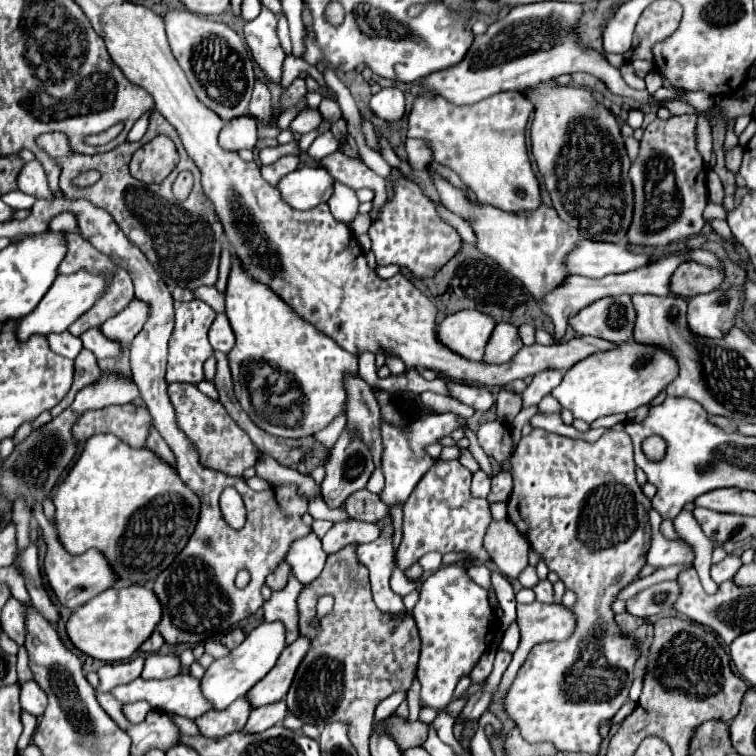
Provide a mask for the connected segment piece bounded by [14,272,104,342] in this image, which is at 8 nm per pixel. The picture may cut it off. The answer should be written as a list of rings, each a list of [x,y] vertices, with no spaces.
[[[76,272],[74,276],[58,276],[54,280],[54,284],[50,286],[50,292],[46,292],[46,296],[34,308],[34,312],[30,316],[26,316],[26,320],[18,322],[18,326],[14,330],[16,340],[18,342],[26,342],[34,334],[48,336],[50,332],[64,332],[64,330],[68,330],[68,326],[78,316],[82,316],[82,312],[86,312],[94,304],[94,300],[98,300],[102,288],[104,288],[102,276],[88,276],[88,272]]]

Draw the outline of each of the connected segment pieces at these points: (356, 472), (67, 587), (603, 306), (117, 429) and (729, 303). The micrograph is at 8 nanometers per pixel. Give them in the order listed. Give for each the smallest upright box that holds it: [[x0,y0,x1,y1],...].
[[322,428,374,508],[32,504,114,610],[570,296,636,344],[72,404,152,448],[688,288,740,338]]

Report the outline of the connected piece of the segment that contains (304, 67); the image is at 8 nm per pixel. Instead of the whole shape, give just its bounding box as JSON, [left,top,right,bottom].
[280,56,332,91]

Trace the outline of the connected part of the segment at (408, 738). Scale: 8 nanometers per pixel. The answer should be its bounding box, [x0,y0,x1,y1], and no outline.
[378,714,428,750]

